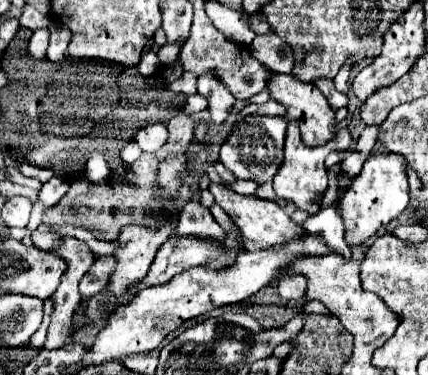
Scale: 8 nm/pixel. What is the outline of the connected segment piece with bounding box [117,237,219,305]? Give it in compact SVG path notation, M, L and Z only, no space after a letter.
M193 237L167 239L161 245L155 261L151 263L147 277L139 285L129 289L127 295L119 297L117 305L129 303L133 299L133 295L137 291L141 291L143 287L153 287L153 285L165 283L173 275L201 265L201 261L205 261L205 257L209 257L209 253L219 253L219 249L213 249L213 245L205 245L205 241L193 241Z

